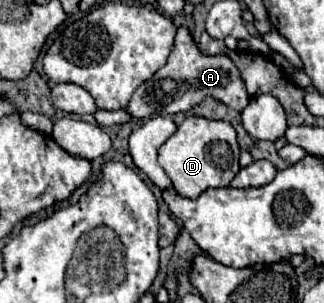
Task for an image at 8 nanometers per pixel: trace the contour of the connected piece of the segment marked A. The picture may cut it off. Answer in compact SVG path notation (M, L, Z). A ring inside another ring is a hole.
M181 26L175 36L175 48L171 52L169 62L151 78L153 88L137 88L127 112L133 114L133 118L145 118L153 112L187 112L193 106L197 106L205 98L215 98L217 102L243 112L243 108L249 104L249 96L243 84L243 78L239 76L239 68L233 64L229 56L207 56L199 50L195 44L191 32ZM187 86L187 88L185 88Z

